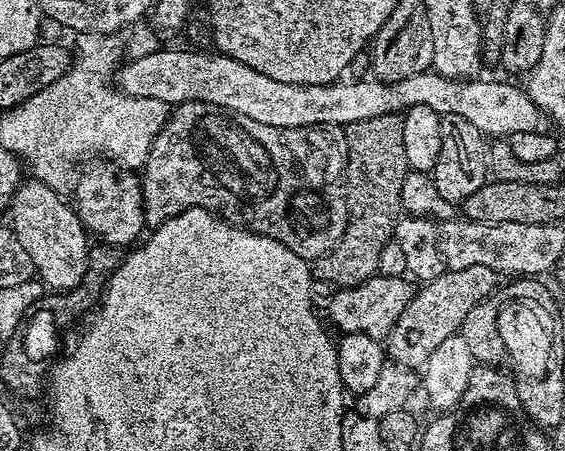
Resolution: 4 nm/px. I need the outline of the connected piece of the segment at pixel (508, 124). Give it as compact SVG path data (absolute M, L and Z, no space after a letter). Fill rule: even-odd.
M429 69L408 78L393 81L366 79L344 83L337 81L322 86L312 86L312 107L319 122L335 123L347 127L354 121L386 114L399 114L409 107L422 104L441 115L465 117L481 134L492 137L508 137L514 132L534 132L541 128L541 109L519 84L504 81L450 79ZM388 82L388 83L386 83Z

